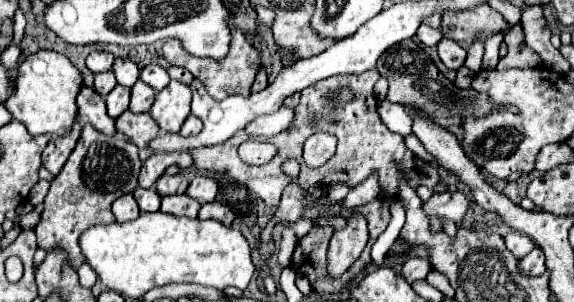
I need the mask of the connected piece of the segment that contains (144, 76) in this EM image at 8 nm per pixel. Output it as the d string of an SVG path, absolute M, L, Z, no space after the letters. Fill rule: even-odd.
M149 64L141 70L141 80L159 92L169 84L169 74L165 68L161 68L157 64Z

